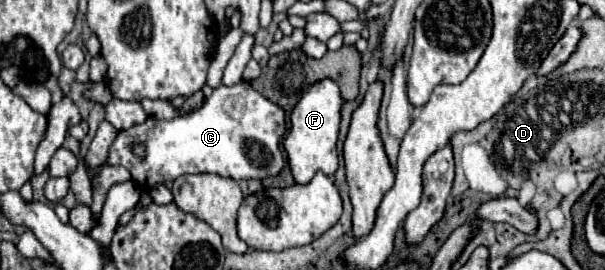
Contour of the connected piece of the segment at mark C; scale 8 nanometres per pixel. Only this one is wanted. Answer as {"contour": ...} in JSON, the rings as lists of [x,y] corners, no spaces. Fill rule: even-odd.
{"contour":[[[242,81],[232,87],[222,85],[214,89],[214,93],[204,99],[202,107],[188,117],[172,117],[164,121],[150,117],[142,125],[120,131],[110,147],[106,163],[124,165],[132,173],[134,183],[144,191],[192,173],[216,173],[234,181],[276,177],[284,169],[280,151],[284,133],[284,109],[254,91],[250,83]],[[138,143],[146,147],[144,157],[136,157],[134,151],[130,151],[130,147]]]}

